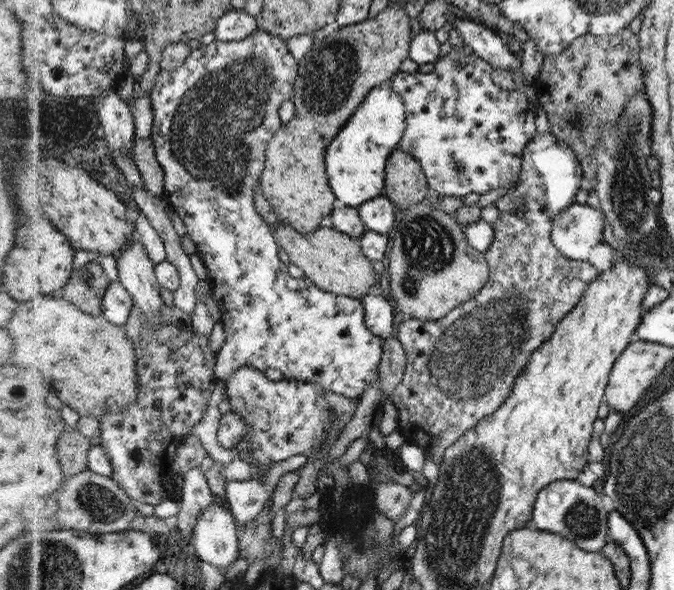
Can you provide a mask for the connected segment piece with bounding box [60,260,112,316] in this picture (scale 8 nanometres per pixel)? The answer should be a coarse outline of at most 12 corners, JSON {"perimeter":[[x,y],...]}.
{"perimeter":[[98,260],[75,271],[60,293],[104,315],[112,281]]}

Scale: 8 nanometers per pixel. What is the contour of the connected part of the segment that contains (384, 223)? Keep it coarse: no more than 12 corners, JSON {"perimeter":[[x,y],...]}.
{"perimeter":[[374,197],[357,207],[367,230],[387,235],[397,206]]}

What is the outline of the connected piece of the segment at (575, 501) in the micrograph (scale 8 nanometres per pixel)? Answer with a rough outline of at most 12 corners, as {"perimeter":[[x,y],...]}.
{"perimeter":[[558,480],[538,493],[537,530],[585,552],[605,547],[608,510],[594,488]]}

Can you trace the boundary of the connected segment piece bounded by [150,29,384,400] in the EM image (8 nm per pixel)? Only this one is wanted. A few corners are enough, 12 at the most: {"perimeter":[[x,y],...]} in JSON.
{"perimeter":[[296,59],[161,70],[151,140],[242,366],[357,400],[383,339],[292,278],[256,192]]}

